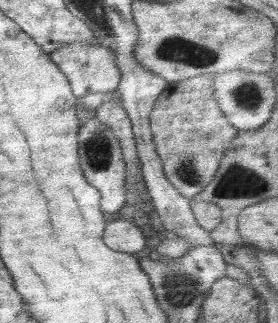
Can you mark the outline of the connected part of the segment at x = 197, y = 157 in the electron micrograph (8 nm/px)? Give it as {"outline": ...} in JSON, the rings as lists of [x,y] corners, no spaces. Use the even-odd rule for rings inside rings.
{"outline":[[[212,74],[168,82],[153,106],[150,119],[153,143],[168,181],[180,195],[192,199],[214,177],[224,155],[224,143],[238,133],[218,109],[213,95]]]}

